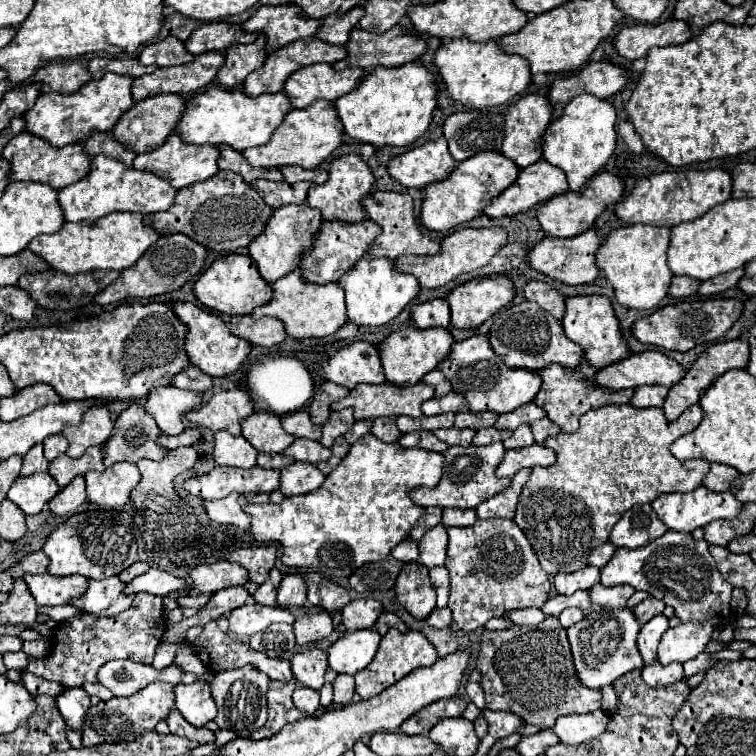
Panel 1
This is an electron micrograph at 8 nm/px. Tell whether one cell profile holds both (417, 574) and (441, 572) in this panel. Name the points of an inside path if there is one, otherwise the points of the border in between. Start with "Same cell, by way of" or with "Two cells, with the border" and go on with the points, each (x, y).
Two cells, with the border (429, 570), (429, 578), (432, 587), (434, 587), (434, 591), (437, 595), (436, 608)

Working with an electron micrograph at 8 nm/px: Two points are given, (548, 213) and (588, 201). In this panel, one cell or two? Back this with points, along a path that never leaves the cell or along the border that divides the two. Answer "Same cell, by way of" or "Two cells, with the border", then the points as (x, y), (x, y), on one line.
Same cell, by way of (567, 217)

